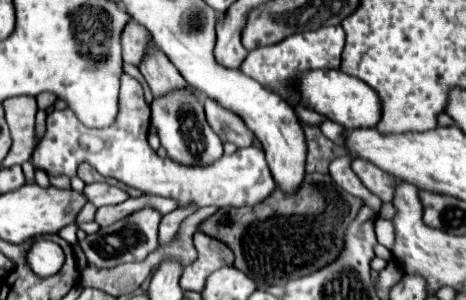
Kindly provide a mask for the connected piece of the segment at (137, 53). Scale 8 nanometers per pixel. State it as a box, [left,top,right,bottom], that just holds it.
[122,20,152,66]

